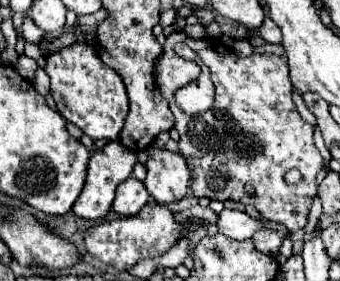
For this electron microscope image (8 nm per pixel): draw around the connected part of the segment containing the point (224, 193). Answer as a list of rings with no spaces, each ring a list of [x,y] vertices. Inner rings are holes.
[[[173,32],[167,36],[167,42],[163,46],[163,56],[157,60],[157,72],[155,80],[161,90],[161,94],[167,98],[171,112],[175,114],[175,128],[179,132],[179,150],[183,158],[189,164],[191,170],[191,188],[197,198],[207,196],[211,200],[235,200],[243,204],[255,204],[257,210],[273,222],[279,222],[287,226],[289,232],[297,232],[307,224],[307,212],[311,208],[311,200],[317,192],[315,176],[323,168],[323,158],[319,150],[313,144],[313,126],[307,124],[291,98],[291,82],[289,82],[289,70],[287,70],[287,60],[279,58],[275,54],[253,54],[247,58],[237,56],[231,48],[227,48],[219,38],[201,38],[193,40],[185,36],[185,32]],[[177,42],[187,44],[191,50],[199,54],[203,64],[211,70],[211,80],[215,84],[215,104],[211,110],[205,114],[197,116],[187,116],[181,110],[175,108],[173,100],[173,88],[171,88],[171,62],[173,62],[173,46]],[[291,168],[297,168],[303,174],[303,182],[295,186],[287,186],[283,182],[283,174]],[[251,184],[255,188],[253,196],[247,196],[243,192],[243,186]]]

